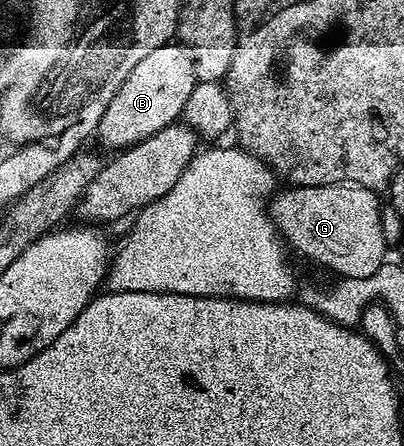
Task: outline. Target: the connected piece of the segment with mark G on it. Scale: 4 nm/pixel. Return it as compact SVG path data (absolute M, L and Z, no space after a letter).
M342 182L321 187L292 185L287 189L271 200L270 214L272 223L293 252L301 251L306 258L329 267L333 276L341 279L370 277L386 261L380 216L382 202L373 188Z

